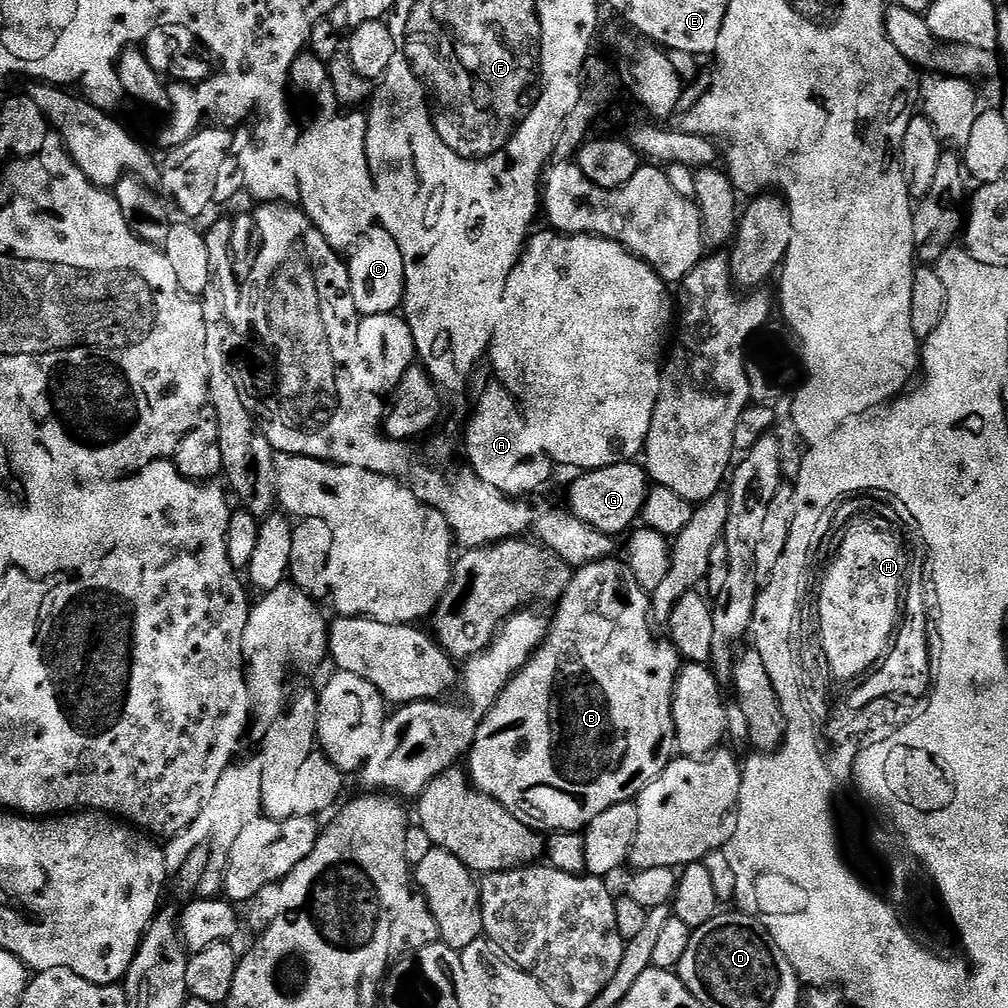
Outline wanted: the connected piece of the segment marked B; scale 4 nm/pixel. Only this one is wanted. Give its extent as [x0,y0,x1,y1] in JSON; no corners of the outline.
[467,559,682,834]

